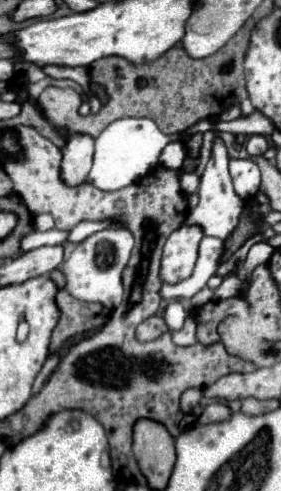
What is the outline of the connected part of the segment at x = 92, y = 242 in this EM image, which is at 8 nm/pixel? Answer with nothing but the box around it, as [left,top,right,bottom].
[61,225,135,309]

